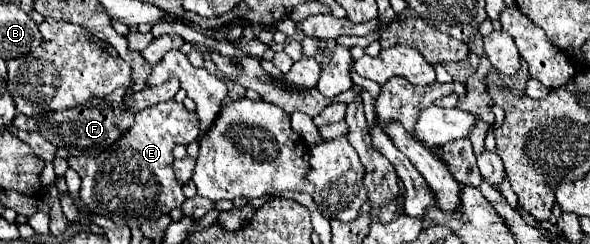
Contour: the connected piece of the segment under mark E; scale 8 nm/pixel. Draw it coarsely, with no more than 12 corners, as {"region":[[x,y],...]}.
{"region":[[168,100],[96,158],[68,158],[80,200],[140,226],[184,202],[172,148],[200,134]]}

